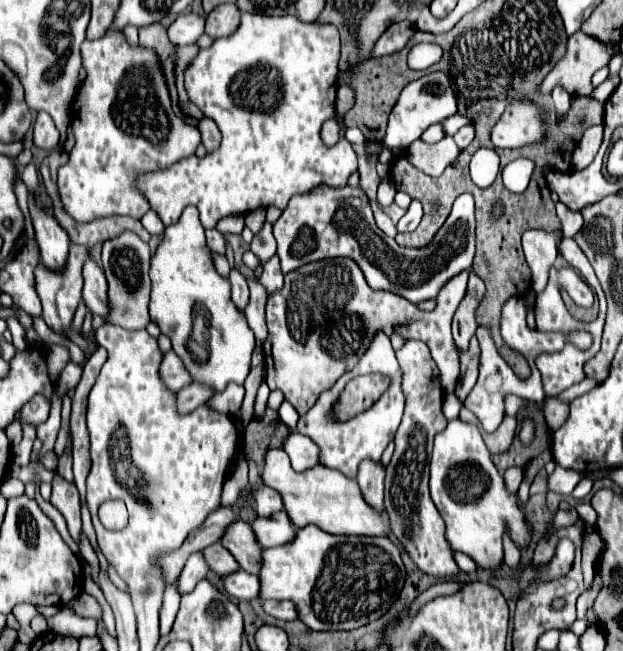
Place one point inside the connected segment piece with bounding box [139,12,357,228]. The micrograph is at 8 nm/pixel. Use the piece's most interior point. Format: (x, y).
(270, 116)

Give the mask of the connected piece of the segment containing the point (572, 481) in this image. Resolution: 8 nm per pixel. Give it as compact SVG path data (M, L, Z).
M557 466L557 470L549 476L549 490L557 492L557 494L571 494L581 478L583 478L583 474Z

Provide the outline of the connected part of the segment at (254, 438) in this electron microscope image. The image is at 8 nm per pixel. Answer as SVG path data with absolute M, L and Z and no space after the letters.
M267 408L263 420L251 420L245 428L243 436L245 456L251 458L257 466L263 466L265 452L269 448L281 448L285 436L289 436L289 426L285 426L279 420L277 410Z

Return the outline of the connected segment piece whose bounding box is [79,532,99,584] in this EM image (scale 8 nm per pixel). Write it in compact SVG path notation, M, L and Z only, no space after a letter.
M83 532L81 534L79 550L83 559L86 560L92 567L92 579L96 584L98 584L99 561L93 547L90 544L90 541Z

